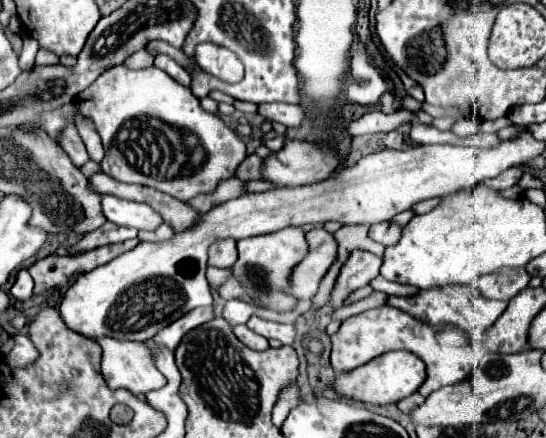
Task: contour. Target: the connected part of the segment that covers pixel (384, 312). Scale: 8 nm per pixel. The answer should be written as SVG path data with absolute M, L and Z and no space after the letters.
M384 305L352 315L340 325L340 329L332 335L330 361L334 371L350 371L388 351L410 351L424 361L428 377L424 381L424 387L418 389L422 397L428 397L432 391L444 385L454 385L466 379L474 365L478 365L478 359L482 357L482 353L472 349L468 337L464 337L460 329L452 329L452 325L424 325L422 321L416 321L412 315L396 307Z

